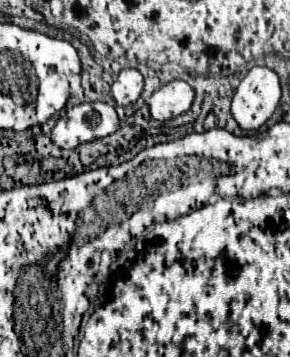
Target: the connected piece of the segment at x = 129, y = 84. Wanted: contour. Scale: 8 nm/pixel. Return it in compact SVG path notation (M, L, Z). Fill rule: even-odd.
M122 69L110 89L118 105L132 105L142 93L142 75L136 69Z

